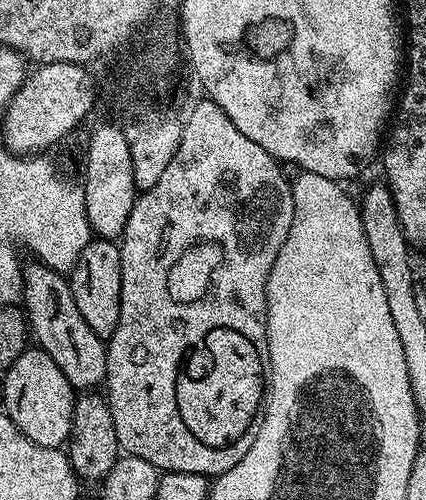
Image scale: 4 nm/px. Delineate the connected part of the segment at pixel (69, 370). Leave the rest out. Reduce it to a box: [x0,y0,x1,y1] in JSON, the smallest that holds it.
[22,261,106,389]

